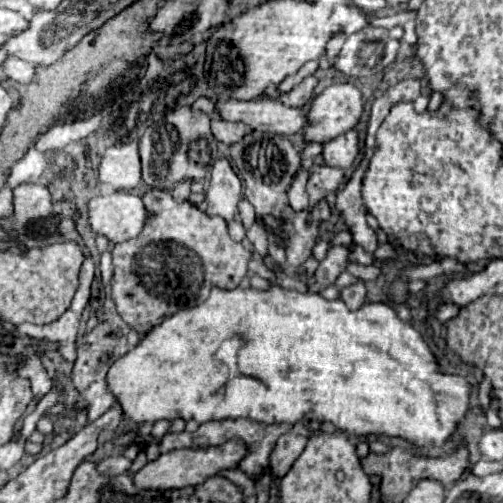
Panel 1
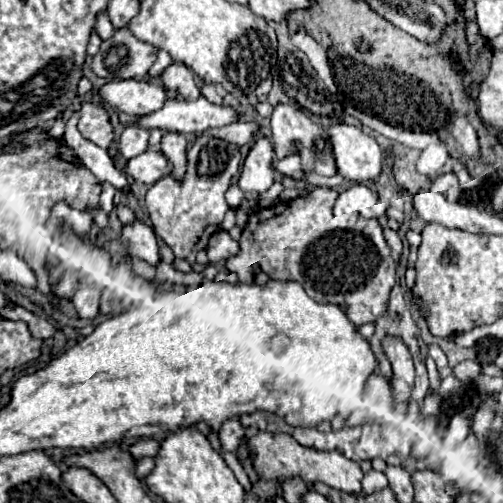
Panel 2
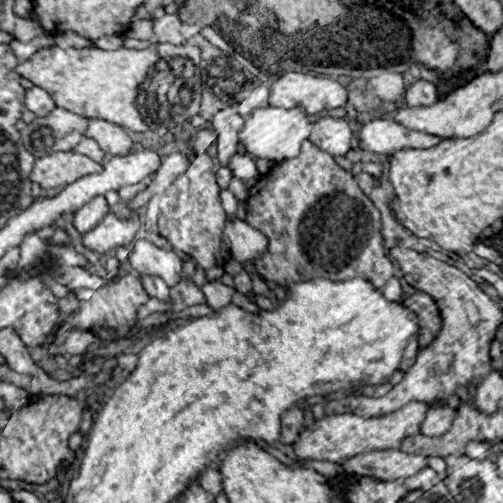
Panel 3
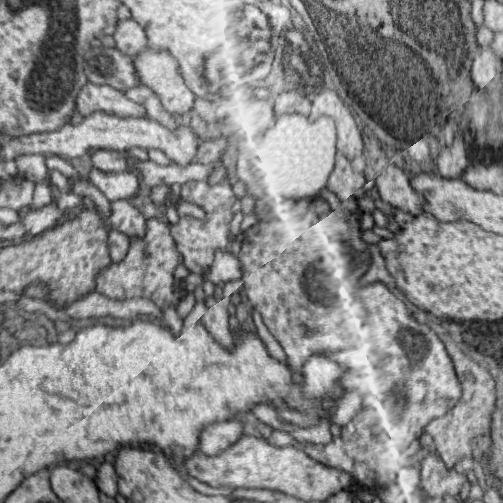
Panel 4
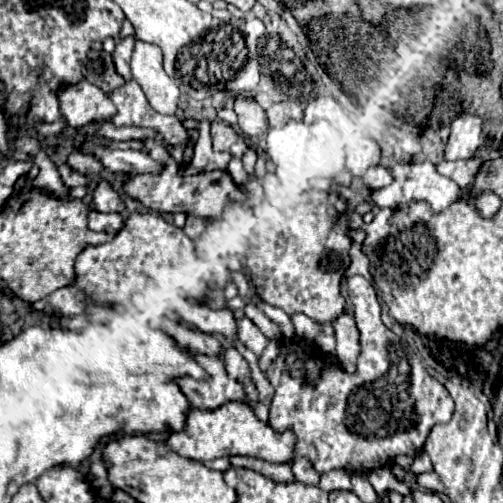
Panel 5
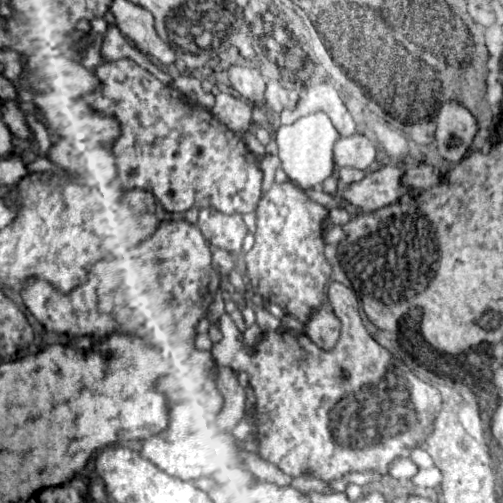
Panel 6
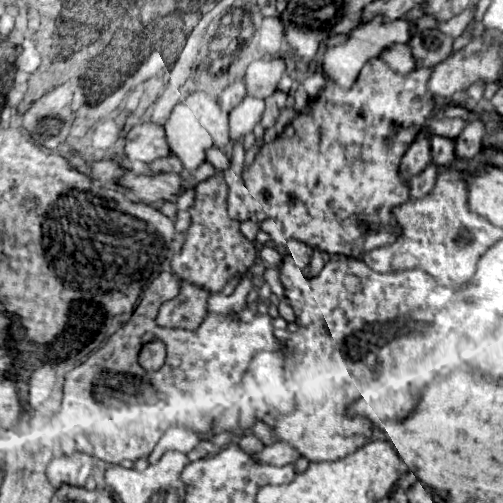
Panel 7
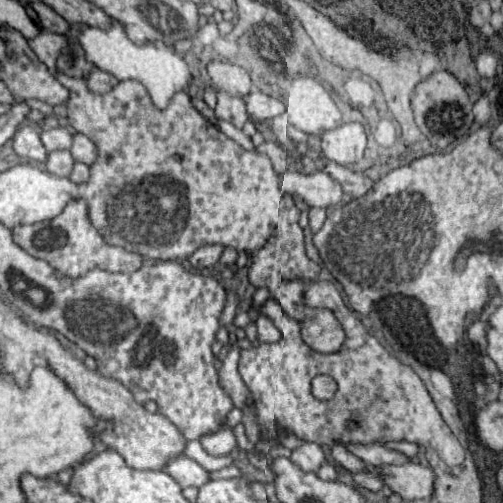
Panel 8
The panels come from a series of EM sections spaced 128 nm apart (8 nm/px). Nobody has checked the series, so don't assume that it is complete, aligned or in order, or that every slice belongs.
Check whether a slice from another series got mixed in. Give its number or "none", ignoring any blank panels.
none

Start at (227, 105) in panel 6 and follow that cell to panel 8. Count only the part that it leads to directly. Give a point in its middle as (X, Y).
(232, 109)

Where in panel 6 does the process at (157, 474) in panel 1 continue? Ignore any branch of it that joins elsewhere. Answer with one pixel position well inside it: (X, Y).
(197, 445)

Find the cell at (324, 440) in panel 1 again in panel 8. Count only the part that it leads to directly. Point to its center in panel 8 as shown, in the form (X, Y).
(150, 502)

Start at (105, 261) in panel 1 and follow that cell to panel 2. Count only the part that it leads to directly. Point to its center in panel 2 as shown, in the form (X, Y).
(393, 239)

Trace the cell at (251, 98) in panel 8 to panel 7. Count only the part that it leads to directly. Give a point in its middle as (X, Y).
(229, 98)

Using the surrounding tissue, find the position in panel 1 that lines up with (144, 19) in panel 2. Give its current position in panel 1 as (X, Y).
(352, 18)

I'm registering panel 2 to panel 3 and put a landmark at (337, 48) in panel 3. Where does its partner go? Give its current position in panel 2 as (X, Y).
(383, 105)

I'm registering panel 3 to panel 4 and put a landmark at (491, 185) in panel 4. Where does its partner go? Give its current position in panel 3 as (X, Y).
(462, 87)

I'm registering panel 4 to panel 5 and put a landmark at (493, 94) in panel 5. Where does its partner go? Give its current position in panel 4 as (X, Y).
(461, 85)

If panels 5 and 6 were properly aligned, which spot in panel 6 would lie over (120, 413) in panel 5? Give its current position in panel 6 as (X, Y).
(121, 425)

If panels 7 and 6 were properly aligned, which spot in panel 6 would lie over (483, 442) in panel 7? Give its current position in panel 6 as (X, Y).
(23, 416)

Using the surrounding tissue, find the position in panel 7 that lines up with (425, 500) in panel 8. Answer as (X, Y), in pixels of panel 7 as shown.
(67, 480)

